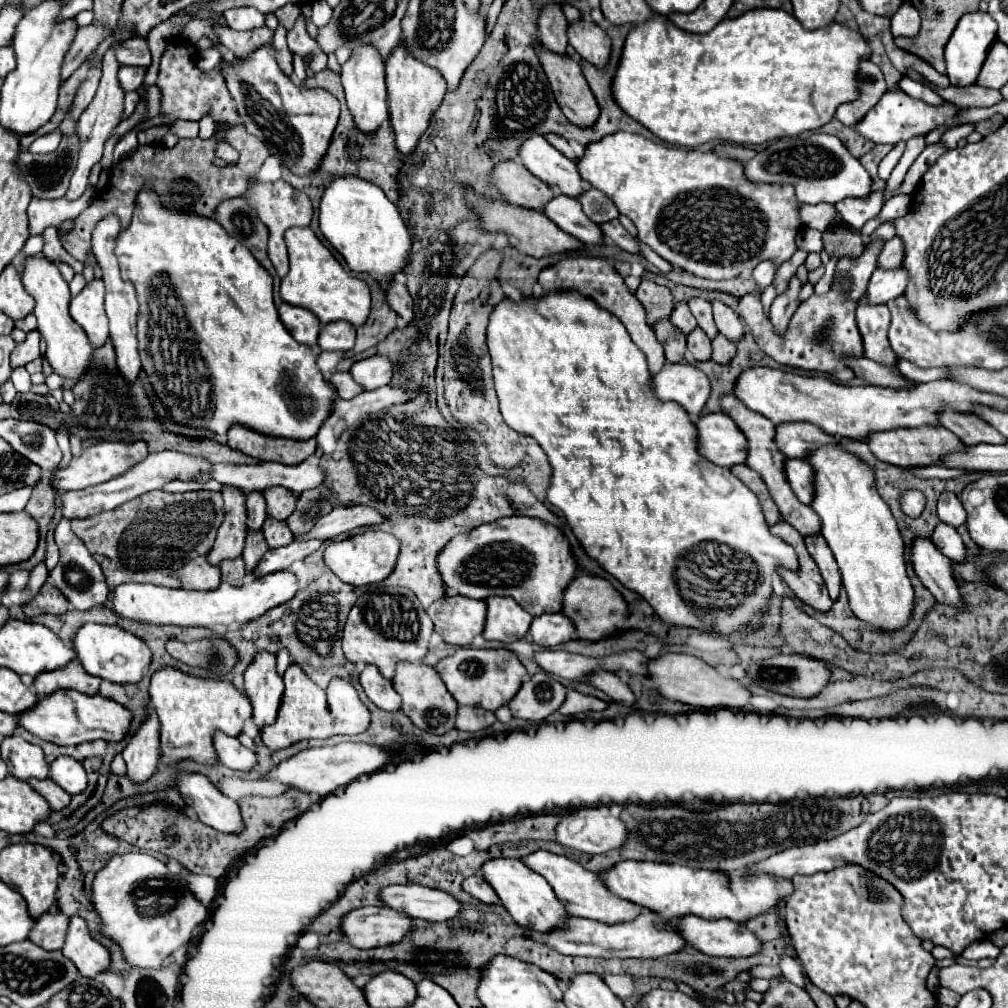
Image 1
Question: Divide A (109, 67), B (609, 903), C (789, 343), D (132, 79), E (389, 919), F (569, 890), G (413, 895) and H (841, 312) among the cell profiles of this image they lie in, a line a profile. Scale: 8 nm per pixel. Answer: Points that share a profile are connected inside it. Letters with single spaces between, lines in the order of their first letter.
A
B F
C H
D
E
G

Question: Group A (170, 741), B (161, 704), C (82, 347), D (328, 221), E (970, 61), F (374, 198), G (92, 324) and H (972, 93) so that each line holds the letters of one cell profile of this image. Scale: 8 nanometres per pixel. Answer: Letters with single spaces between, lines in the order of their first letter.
A B
C
D F
E
G
H

